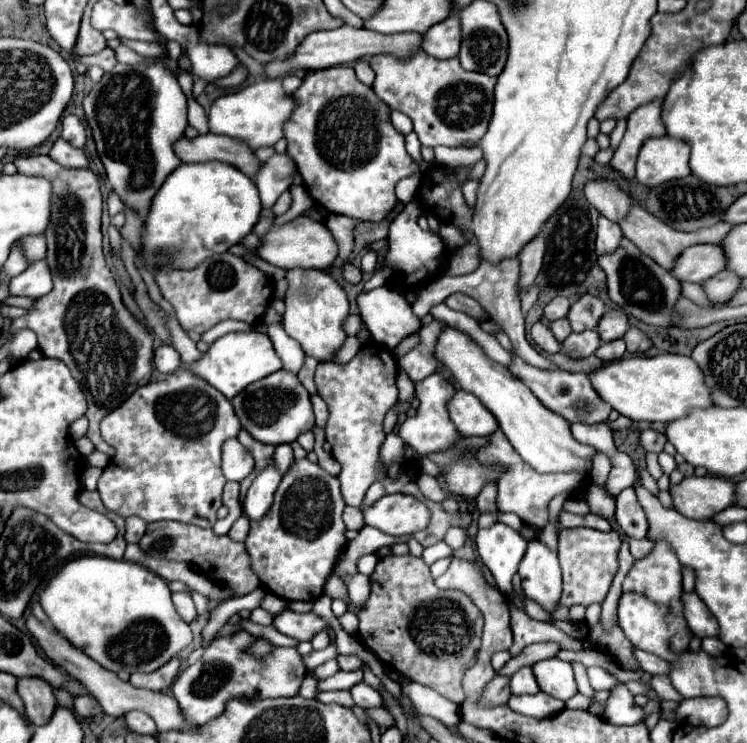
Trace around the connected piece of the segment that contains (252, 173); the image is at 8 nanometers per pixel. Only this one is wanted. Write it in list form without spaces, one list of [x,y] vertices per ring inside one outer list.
[[[198,135],[196,139],[182,137],[176,145],[176,155],[184,163],[206,163],[206,161],[224,161],[238,167],[250,179],[256,177],[262,163],[256,159],[254,151],[248,151],[238,139],[228,139],[224,135]]]

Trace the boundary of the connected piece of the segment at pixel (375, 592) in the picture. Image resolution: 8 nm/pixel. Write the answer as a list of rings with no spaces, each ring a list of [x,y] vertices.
[[[382,557],[370,575],[370,597],[362,605],[350,601],[348,589],[336,573],[330,575],[324,595],[346,601],[348,611],[356,613],[360,619],[360,643],[386,667],[436,689],[454,703],[464,701],[462,677],[464,671],[476,663],[484,619],[480,609],[464,593],[438,589],[430,567],[420,557]]]

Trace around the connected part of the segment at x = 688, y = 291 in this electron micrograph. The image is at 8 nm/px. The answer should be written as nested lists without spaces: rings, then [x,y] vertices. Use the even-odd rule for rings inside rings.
[[[680,283],[680,293],[701,307],[712,307],[704,289],[700,285],[692,285],[692,283]]]

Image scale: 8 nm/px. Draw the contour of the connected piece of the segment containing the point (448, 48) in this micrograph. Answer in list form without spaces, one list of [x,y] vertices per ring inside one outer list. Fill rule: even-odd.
[[[450,15],[436,27],[428,29],[422,39],[422,49],[436,59],[452,59],[460,49],[460,21]]]

